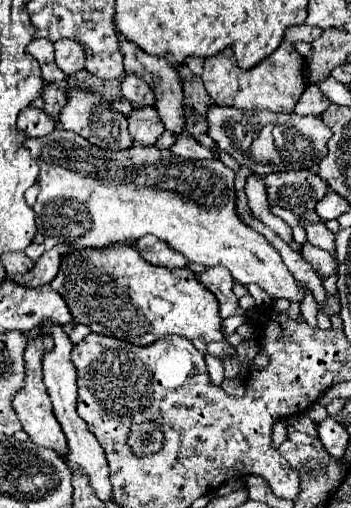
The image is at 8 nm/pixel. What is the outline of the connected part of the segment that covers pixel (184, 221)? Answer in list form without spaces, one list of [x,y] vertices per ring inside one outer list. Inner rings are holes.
[[[54,130],[48,136],[28,138],[26,146],[40,164],[40,194],[32,208],[38,216],[37,230],[44,236],[43,244],[46,250],[52,249],[56,244],[70,244],[72,248],[102,248],[116,242],[136,242],[138,238],[152,234],[160,240],[166,240],[172,248],[182,252],[192,262],[228,268],[232,278],[242,286],[256,282],[272,298],[304,298],[302,288],[296,284],[296,278],[288,272],[278,250],[270,246],[270,242],[260,232],[240,222],[236,214],[234,172],[226,168],[218,158],[186,160],[176,156],[172,150],[136,144],[126,150],[112,152],[94,146],[86,138],[66,130]]]

